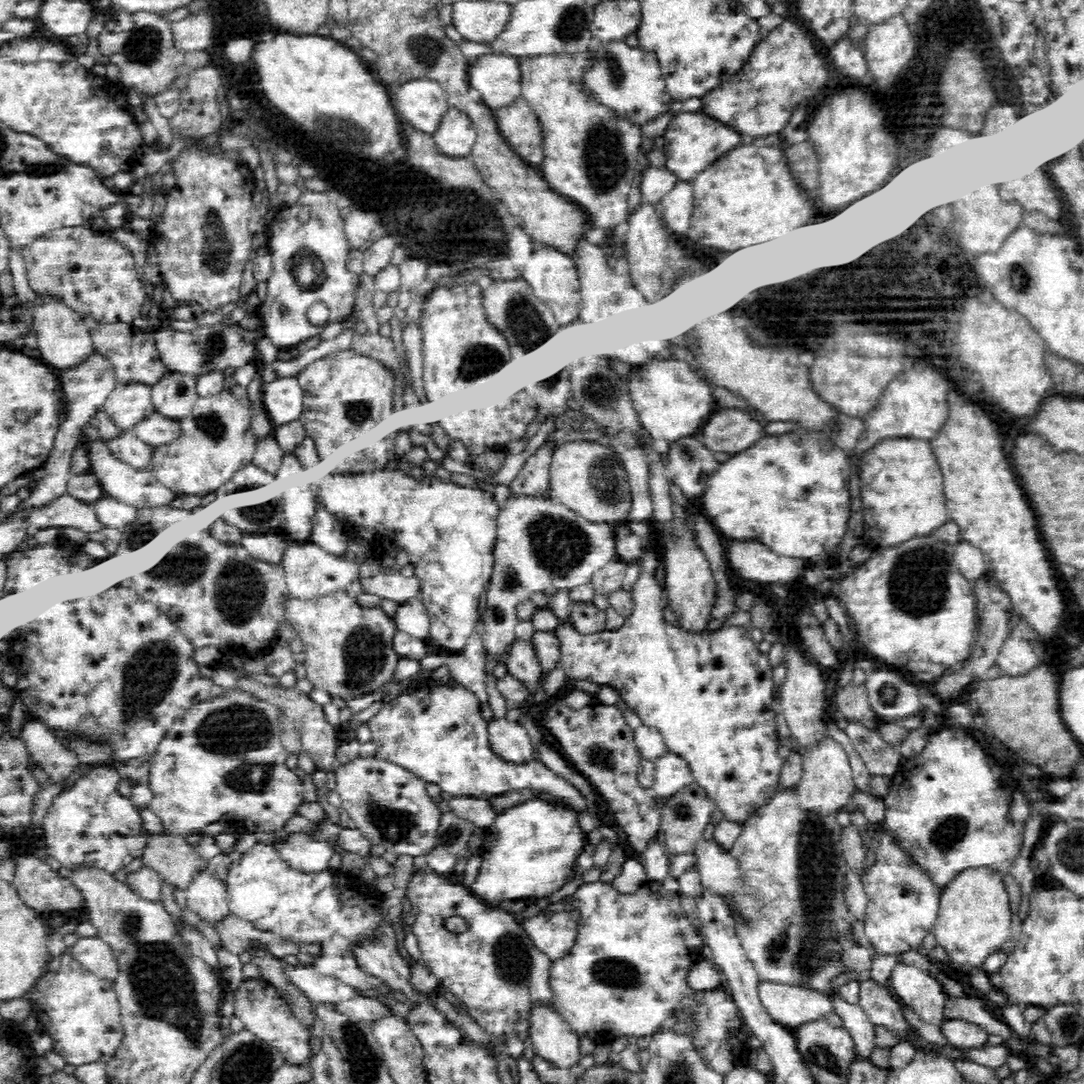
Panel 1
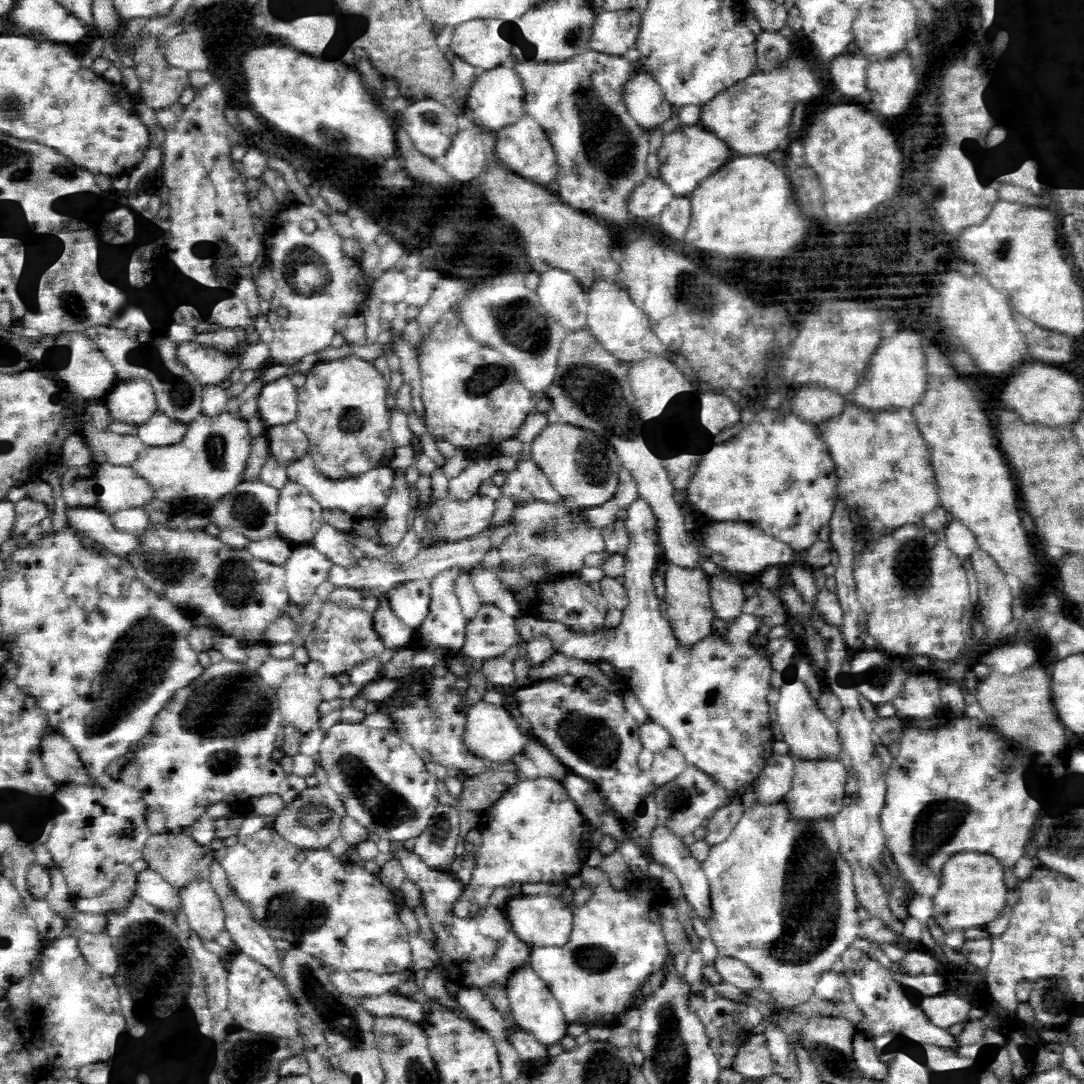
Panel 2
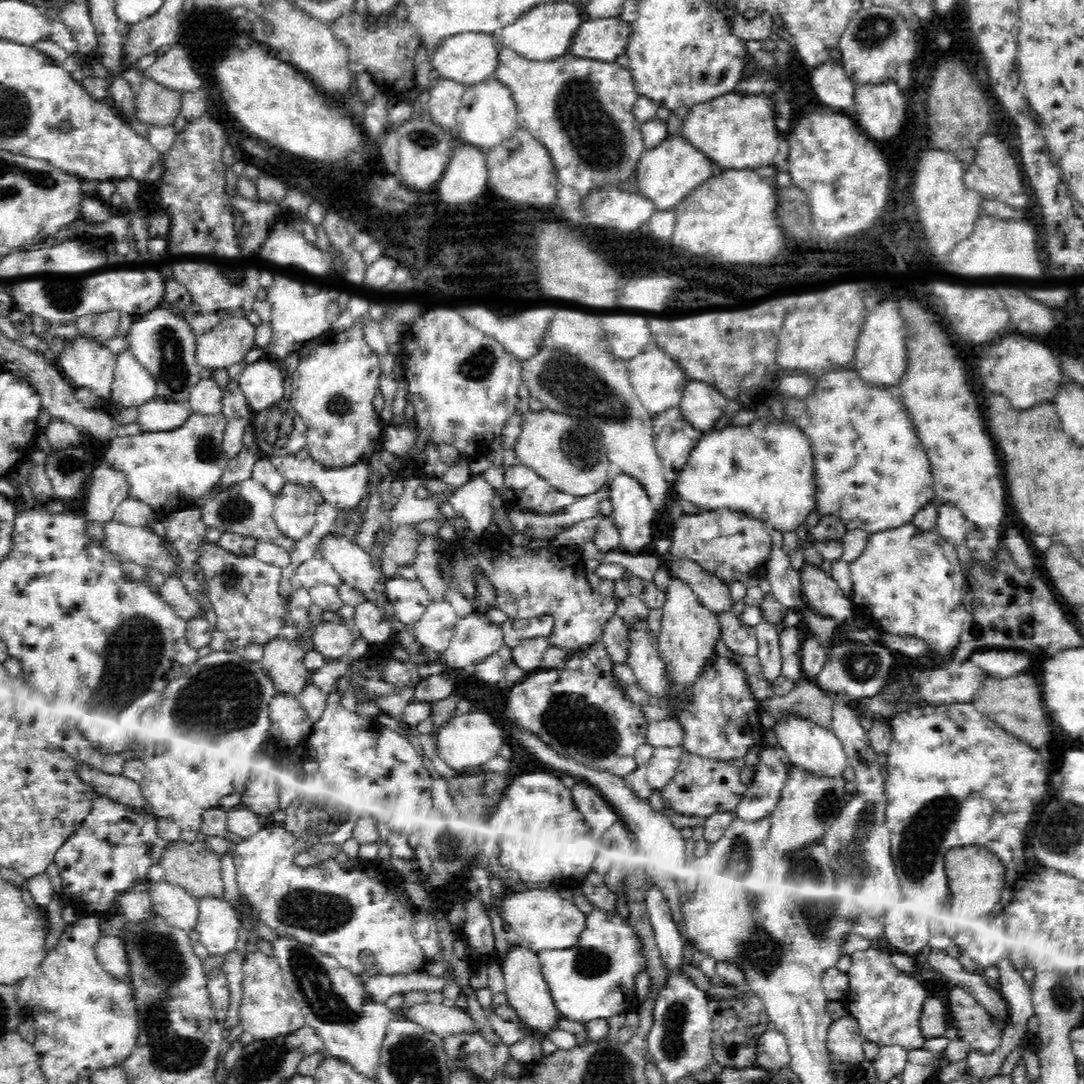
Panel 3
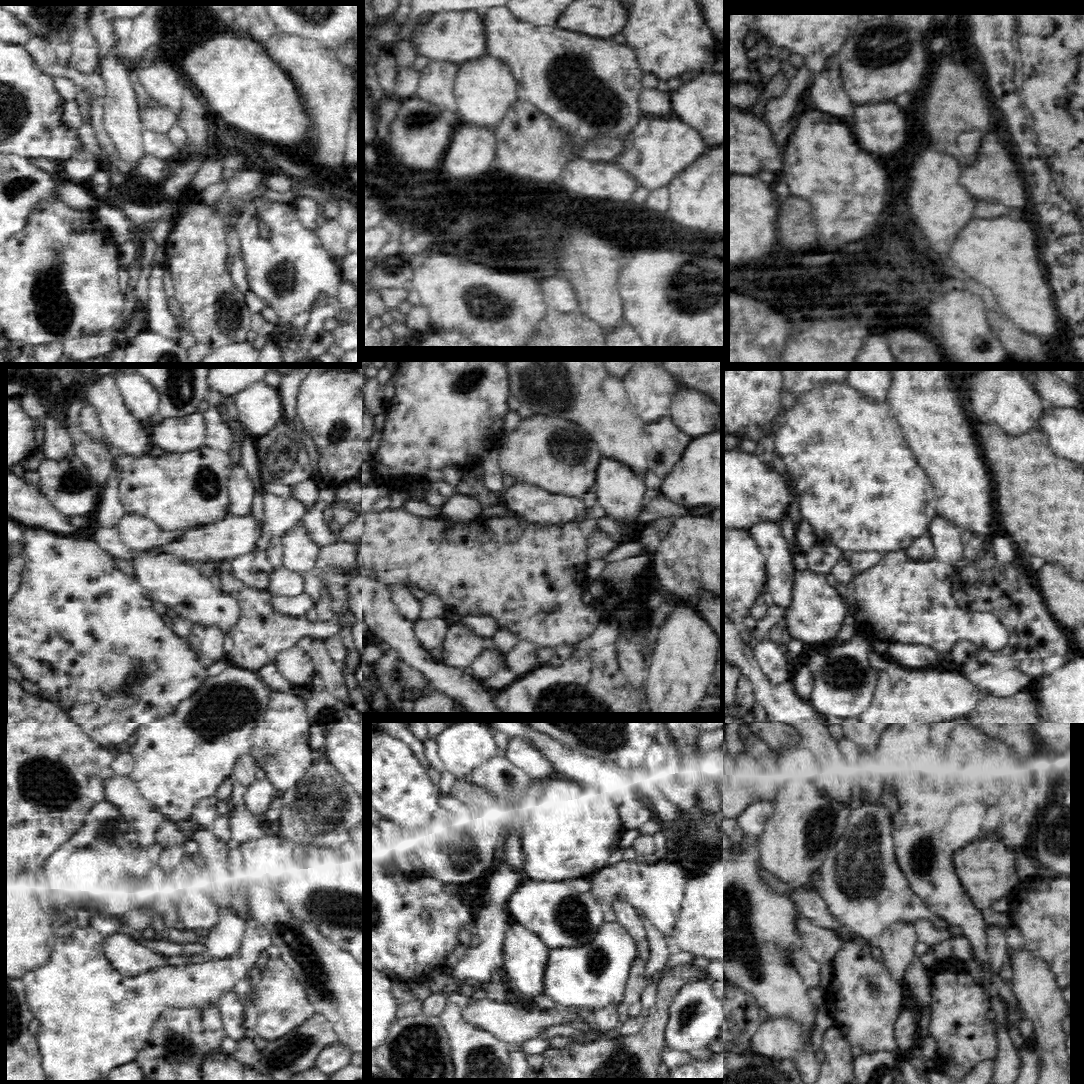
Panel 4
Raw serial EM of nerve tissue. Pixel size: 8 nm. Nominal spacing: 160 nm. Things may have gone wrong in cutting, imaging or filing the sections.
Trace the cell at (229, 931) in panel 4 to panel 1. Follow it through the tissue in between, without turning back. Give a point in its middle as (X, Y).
(207, 897)

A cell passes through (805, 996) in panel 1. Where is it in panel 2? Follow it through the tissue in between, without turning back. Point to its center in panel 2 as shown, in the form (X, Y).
(734, 971)

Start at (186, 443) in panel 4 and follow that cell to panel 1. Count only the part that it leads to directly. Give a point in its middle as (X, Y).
(156, 431)

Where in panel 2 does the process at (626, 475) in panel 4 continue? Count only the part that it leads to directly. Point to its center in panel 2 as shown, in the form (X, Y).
(712, 697)

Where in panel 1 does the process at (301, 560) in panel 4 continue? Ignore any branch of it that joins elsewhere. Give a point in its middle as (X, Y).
(298, 495)

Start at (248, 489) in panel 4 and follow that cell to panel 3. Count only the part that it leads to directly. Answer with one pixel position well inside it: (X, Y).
(239, 415)

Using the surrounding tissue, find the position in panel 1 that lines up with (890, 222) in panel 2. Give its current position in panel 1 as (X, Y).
(900, 244)

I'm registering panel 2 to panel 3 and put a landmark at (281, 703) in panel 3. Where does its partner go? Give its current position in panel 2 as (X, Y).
(287, 709)

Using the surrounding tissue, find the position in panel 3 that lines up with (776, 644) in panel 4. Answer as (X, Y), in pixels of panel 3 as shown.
(777, 627)

